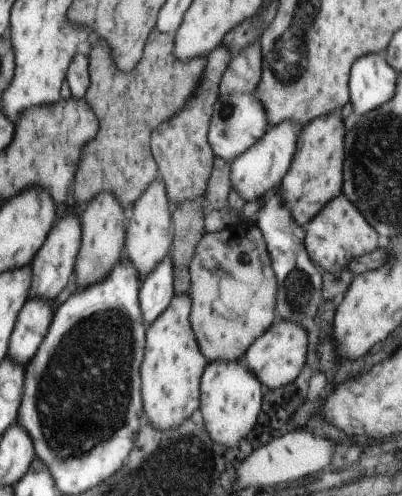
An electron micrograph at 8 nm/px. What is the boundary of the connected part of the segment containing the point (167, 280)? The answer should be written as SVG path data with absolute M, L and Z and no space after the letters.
M166 255L154 269L144 277L142 285L139 287L139 307L140 313L144 315L144 323L152 323L159 313L162 313L174 295L174 279L172 277L172 259Z

